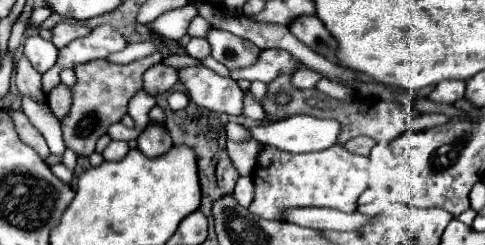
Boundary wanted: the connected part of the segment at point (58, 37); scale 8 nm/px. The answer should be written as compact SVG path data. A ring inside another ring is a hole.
M60 22L50 32L52 32L52 44L56 48L62 48L62 46L66 46L68 42L72 42L72 40L76 40L80 36L86 36L90 32L90 28L68 24L68 22Z

